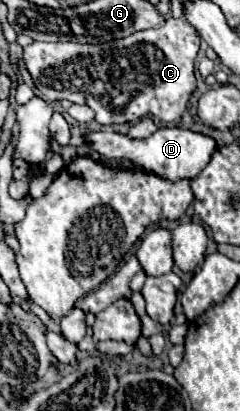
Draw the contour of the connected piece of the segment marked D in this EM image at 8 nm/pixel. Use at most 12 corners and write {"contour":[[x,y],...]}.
{"contour":[[189,129],[147,139],[93,131],[85,143],[107,159],[181,181],[209,163],[217,143]]}

